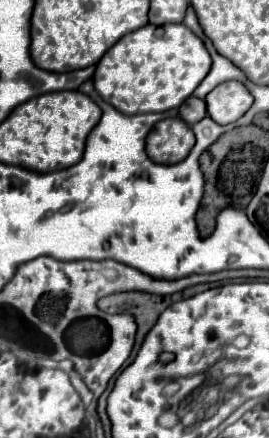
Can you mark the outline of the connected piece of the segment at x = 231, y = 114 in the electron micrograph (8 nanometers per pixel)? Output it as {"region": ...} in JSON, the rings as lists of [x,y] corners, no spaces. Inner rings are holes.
{"region":[[[223,82],[215,90],[211,90],[205,98],[207,102],[207,114],[217,122],[217,124],[231,124],[239,120],[253,104],[253,96],[249,90],[237,82]]]}

